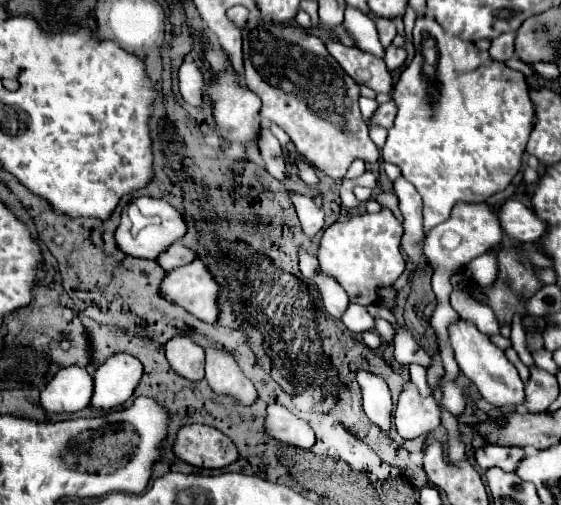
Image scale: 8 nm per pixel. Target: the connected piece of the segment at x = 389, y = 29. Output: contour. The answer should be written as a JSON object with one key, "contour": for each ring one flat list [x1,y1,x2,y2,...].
{"contour":[[374,16,374,20,376,20,376,24,378,24,380,42,382,42,384,48,388,48,388,46,392,44,392,38,396,36,396,24,390,22,390,20,380,20,380,18,376,18,376,16]]}

